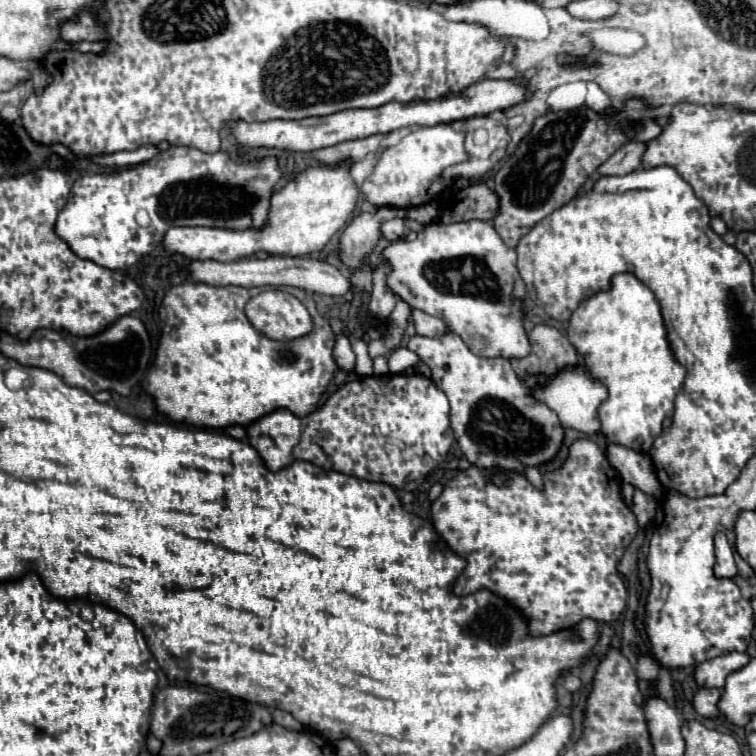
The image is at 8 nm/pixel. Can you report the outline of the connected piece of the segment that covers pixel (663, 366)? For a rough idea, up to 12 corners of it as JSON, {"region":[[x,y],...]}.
{"region":[[633,274],[567,336],[609,396],[605,440],[647,454],[685,380]]}

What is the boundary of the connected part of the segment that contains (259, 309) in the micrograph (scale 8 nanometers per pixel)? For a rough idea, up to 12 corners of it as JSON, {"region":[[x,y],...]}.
{"region":[[267,290],[245,306],[251,324],[273,340],[311,332],[307,308]]}

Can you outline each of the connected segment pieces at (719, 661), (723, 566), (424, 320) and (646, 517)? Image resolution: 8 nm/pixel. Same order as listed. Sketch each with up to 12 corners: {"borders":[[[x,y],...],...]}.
{"borders":[[[729,652],[695,666],[699,688],[723,688],[749,662]],[[723,532],[715,536],[715,576],[737,576],[733,548]],[[411,310],[417,334],[441,338],[449,332],[443,320]],[[641,490],[633,492],[631,510],[641,530],[656,515],[657,502]]]}

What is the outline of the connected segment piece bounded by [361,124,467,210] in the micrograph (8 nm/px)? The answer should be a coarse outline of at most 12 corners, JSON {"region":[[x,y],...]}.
{"region":[[449,124],[413,128],[361,186],[375,208],[409,210],[467,160]]}

